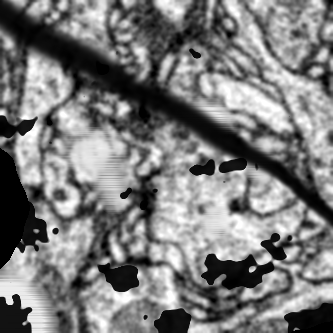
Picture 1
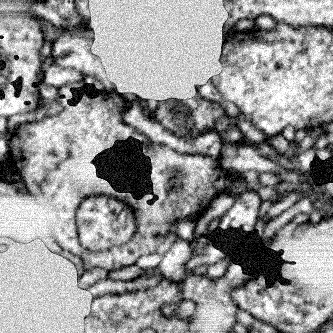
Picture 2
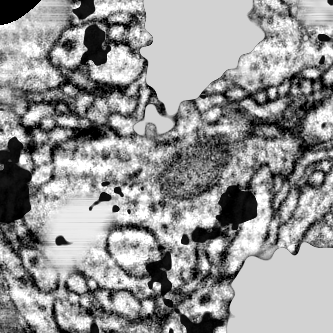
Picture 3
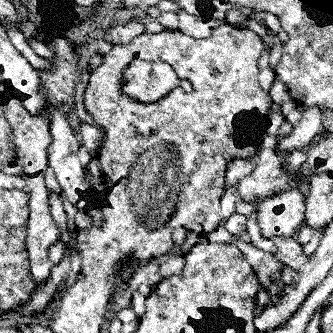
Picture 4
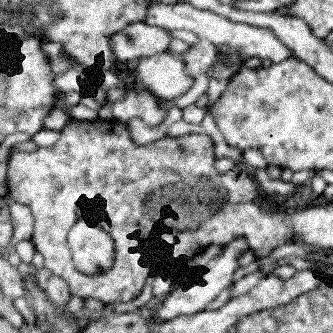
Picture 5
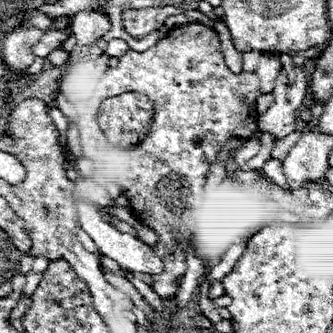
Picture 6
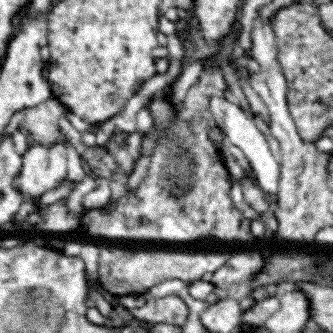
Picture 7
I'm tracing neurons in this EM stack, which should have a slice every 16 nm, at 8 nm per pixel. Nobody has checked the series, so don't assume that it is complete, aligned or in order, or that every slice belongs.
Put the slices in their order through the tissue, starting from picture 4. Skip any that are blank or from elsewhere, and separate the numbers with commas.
4, 5, 3, 1, 7, 6, 2

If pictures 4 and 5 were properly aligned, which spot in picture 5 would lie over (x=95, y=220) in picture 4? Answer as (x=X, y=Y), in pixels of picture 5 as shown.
(x=240, y=247)

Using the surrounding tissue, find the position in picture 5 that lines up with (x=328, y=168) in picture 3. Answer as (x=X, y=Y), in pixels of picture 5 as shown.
(x=301, y=267)

